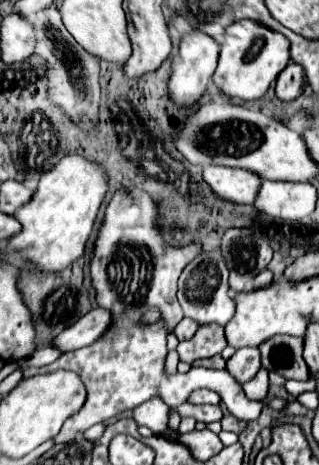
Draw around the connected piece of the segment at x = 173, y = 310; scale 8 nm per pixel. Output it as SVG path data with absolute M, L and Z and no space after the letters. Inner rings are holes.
M118 189L114 193L112 201L106 207L106 215L98 229L90 259L90 277L92 287L96 291L96 303L98 307L112 311L112 327L108 327L108 331L96 343L64 353L54 363L42 369L36 367L24 369L24 379L34 377L36 373L48 373L58 369L76 371L88 391L84 407L64 423L64 429L56 437L56 443L72 441L78 433L84 433L88 427L104 423L110 417L116 417L124 411L132 411L154 395L160 395L166 405L182 405L186 403L192 391L202 387L218 391L228 411L242 421L258 419L265 405L279 412L286 409L288 402L280 398L264 403L250 401L244 395L242 385L236 379L232 379L228 371L192 367L186 375L182 373L176 373L172 377L164 375L168 331L172 331L176 323L184 317L180 303L176 299L176 283L184 267L192 259L196 259L196 255L202 253L202 245L198 241L180 247L166 243L164 235L172 235L176 227L168 225L160 227L158 219L160 205L152 203L152 197L144 195L144 191L128 193ZM152 307L156 307L160 315L164 315L164 323L150 323L148 327L140 327L144 311L150 311Z

